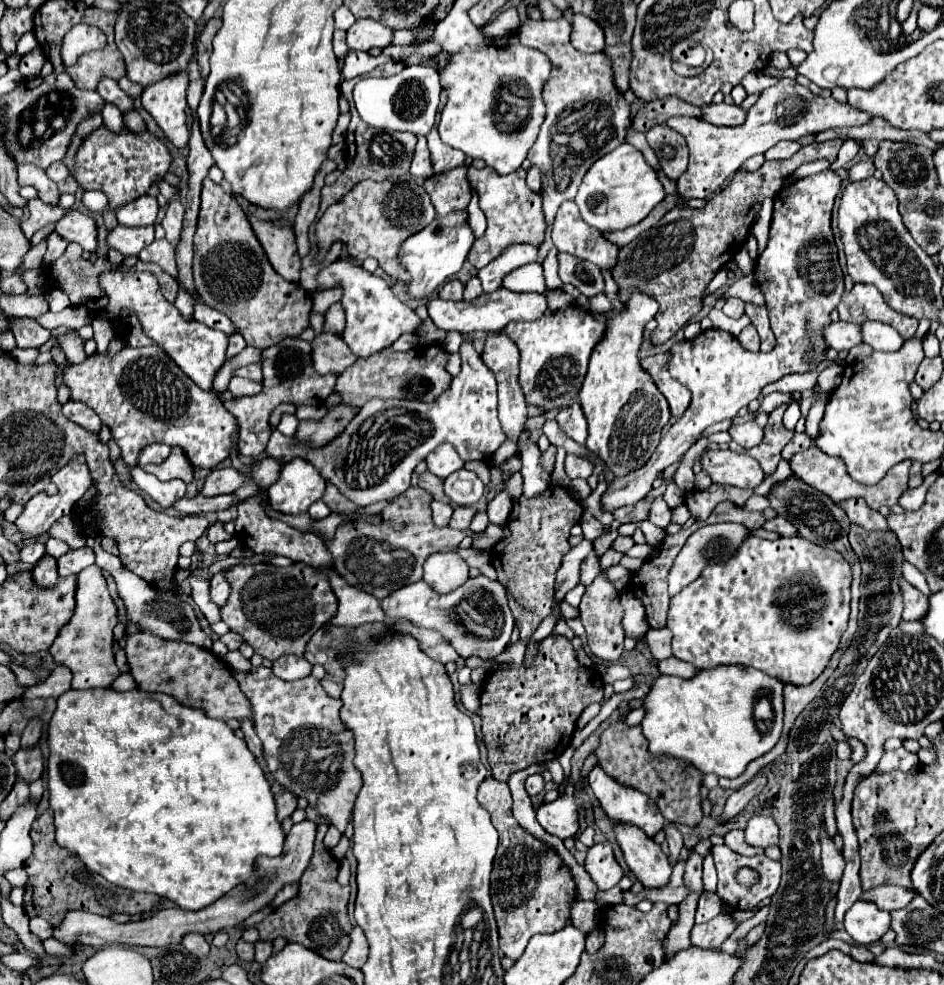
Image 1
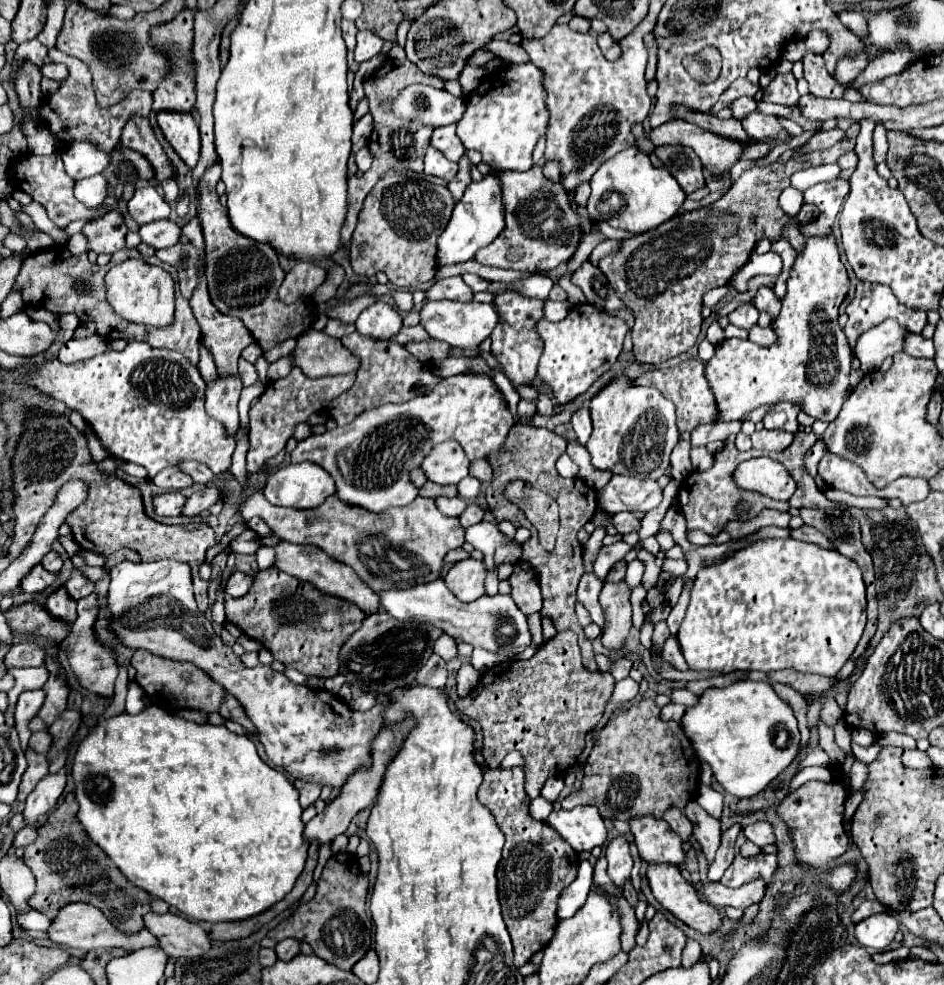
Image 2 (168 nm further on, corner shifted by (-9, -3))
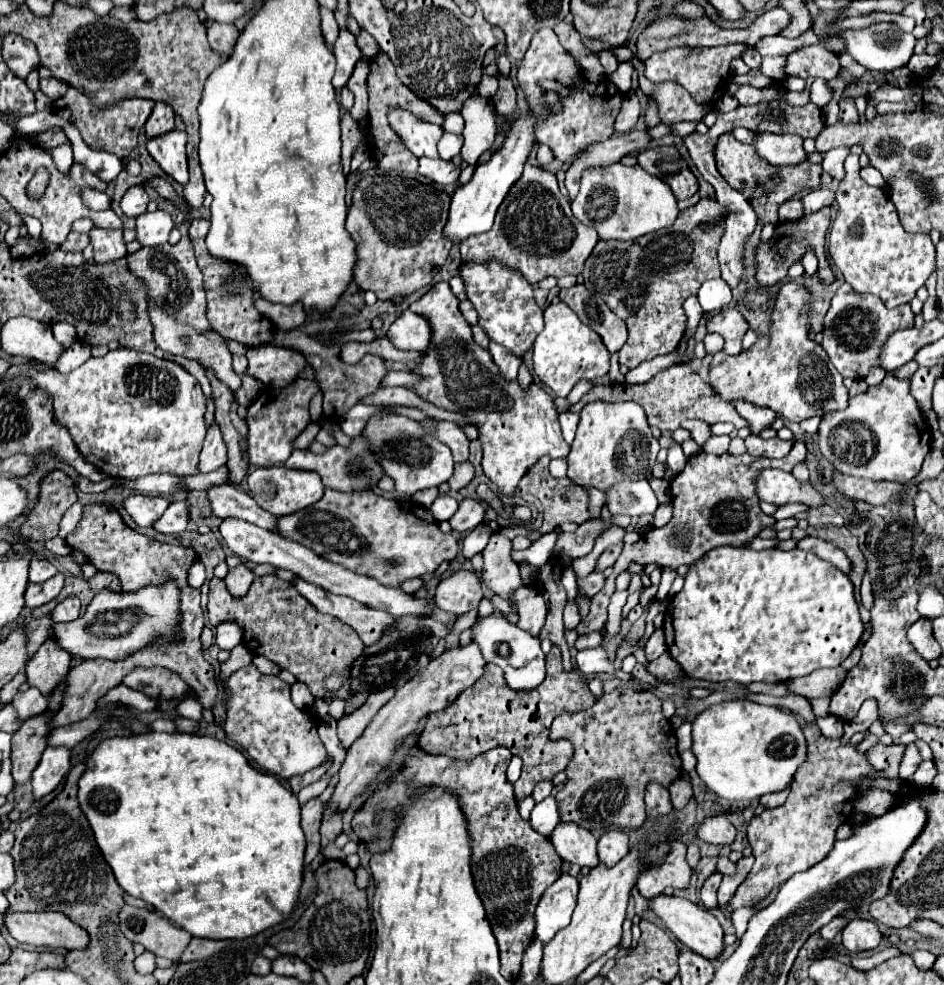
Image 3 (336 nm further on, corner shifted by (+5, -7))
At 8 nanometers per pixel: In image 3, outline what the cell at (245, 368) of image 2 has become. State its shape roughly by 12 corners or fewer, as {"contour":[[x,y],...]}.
{"contour":[[190,237],[126,259],[156,345],[236,391]]}

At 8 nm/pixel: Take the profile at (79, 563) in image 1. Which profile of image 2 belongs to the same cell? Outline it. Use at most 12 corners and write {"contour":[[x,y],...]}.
{"contour":[[72,569],[66,581],[70,597],[80,599],[94,591],[90,581],[82,569]]}

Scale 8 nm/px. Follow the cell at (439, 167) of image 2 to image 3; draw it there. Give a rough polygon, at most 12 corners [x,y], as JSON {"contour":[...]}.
{"contour":[[420,159],[418,173],[440,183],[456,183],[460,167],[444,159]]}

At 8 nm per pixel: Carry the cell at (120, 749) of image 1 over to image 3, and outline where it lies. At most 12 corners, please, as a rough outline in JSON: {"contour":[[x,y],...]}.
{"contour":[[104,739],[78,801],[192,937],[296,907],[298,797],[224,741]]}

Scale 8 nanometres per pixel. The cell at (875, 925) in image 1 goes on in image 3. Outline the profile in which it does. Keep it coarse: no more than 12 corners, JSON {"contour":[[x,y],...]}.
{"contour":[[852,919],[842,931],[850,953],[872,951],[880,945],[878,925]]}

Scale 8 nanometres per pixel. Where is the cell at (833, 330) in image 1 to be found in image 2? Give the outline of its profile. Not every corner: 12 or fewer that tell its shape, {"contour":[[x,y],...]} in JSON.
{"contour":[[894,319],[864,331],[854,355],[862,371],[902,351],[902,329]]}

